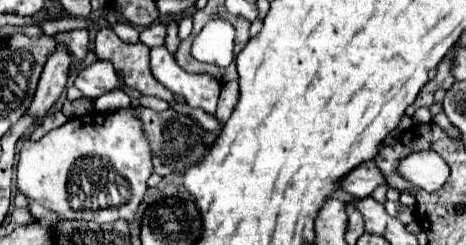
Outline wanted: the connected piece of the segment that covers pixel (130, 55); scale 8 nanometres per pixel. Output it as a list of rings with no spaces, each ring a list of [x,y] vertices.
[[[103,27],[103,29],[99,29],[99,33],[95,35],[95,55],[97,55],[97,59],[111,61],[113,67],[115,67],[115,71],[123,77],[123,81],[125,81],[129,87],[141,91],[143,95],[155,95],[155,97],[159,97],[159,99],[165,99],[175,111],[179,111],[179,113],[187,113],[187,115],[195,117],[197,125],[203,127],[203,129],[207,129],[207,131],[221,129],[219,121],[217,121],[213,115],[203,113],[201,109],[191,109],[187,103],[183,103],[183,105],[177,103],[175,95],[173,95],[169,89],[165,89],[163,85],[159,85],[159,81],[155,81],[155,77],[153,77],[151,71],[149,71],[149,47],[147,47],[147,45],[143,45],[143,43],[137,43],[137,45],[123,43],[123,41],[115,35],[115,31],[113,31],[111,27]]]

